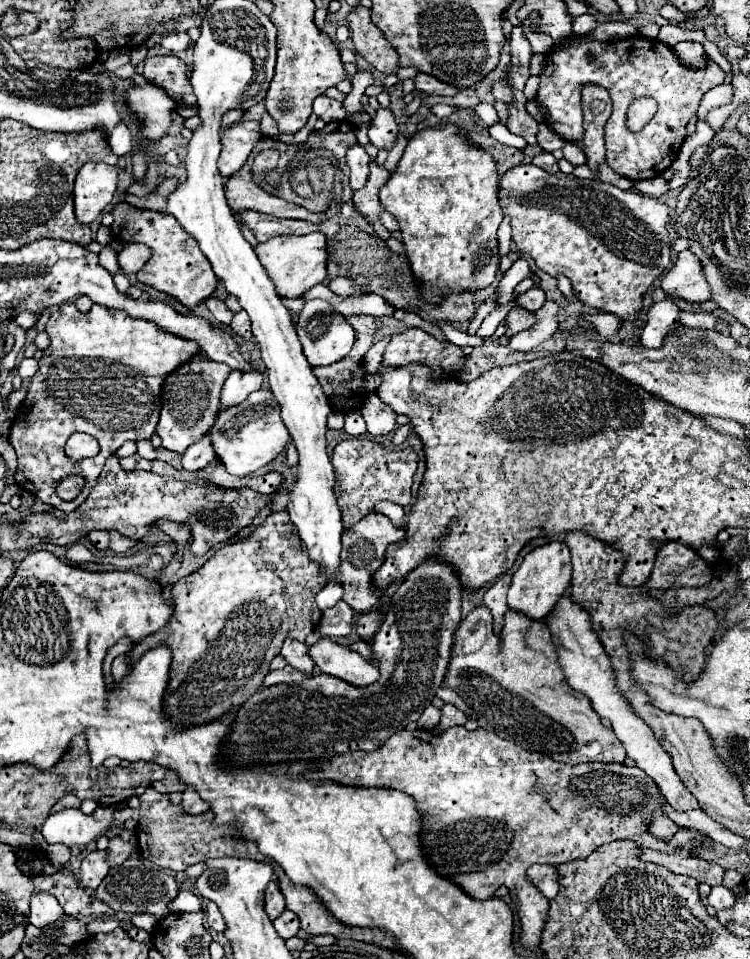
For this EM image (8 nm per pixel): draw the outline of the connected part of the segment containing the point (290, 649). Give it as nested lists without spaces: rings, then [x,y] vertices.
[[[286,638],[284,640],[284,646],[282,646],[282,656],[286,658],[286,662],[290,666],[294,666],[296,670],[300,672],[314,672],[314,662],[308,654],[308,646],[304,642],[298,642],[298,640],[292,640],[292,638]]]

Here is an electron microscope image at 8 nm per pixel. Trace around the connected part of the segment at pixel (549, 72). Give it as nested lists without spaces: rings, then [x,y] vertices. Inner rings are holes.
[[[624,38],[624,40],[612,40],[612,42],[586,42],[586,40],[574,40],[570,46],[558,48],[548,56],[548,64],[544,68],[544,72],[540,74],[540,90],[536,100],[548,110],[546,118],[548,118],[548,126],[558,132],[560,136],[564,136],[564,140],[574,142],[574,144],[582,144],[582,86],[584,84],[596,84],[608,90],[610,100],[612,100],[612,116],[606,122],[606,156],[608,156],[608,166],[630,178],[630,180],[646,180],[646,178],[656,178],[660,176],[678,156],[680,146],[686,138],[686,124],[688,120],[696,114],[700,98],[714,88],[718,82],[724,82],[724,72],[718,64],[710,62],[706,68],[702,70],[692,70],[688,66],[684,66],[676,54],[662,42],[652,40],[652,38]],[[638,96],[652,96],[658,102],[658,112],[652,118],[652,122],[640,130],[640,132],[630,132],[626,128],[626,110],[630,106],[630,102],[634,102]]]

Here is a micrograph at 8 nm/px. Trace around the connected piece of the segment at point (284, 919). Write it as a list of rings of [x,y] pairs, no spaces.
[[[284,910],[282,916],[276,918],[272,924],[274,924],[276,932],[280,934],[280,938],[284,938],[284,940],[294,938],[294,936],[298,936],[298,932],[300,932],[300,920],[298,920],[296,914],[292,914],[290,910]]]

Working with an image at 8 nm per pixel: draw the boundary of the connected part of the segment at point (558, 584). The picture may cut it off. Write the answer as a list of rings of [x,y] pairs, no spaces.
[[[550,542],[538,546],[524,558],[520,568],[514,572],[506,602],[512,610],[524,614],[526,618],[544,620],[552,612],[552,606],[556,606],[556,602],[560,600],[560,594],[566,594],[566,590],[570,588],[570,580],[572,580],[572,564],[568,546],[564,542]]]

